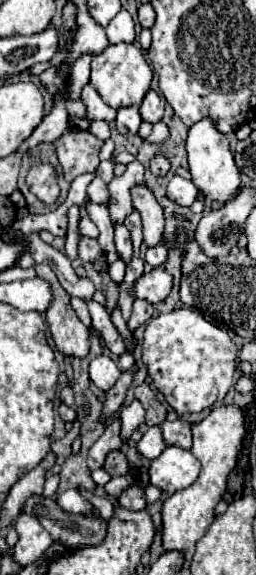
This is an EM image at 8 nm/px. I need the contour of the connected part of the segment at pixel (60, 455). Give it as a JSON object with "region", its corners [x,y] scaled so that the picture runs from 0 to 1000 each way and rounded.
{"region":[[[301,730],[301,734],[285,737],[285,748],[262,751],[246,765],[199,762],[199,783],[215,786],[223,800],[219,807],[184,821],[180,831],[238,821],[238,810],[254,807],[254,800],[262,800],[270,790],[277,790],[277,772],[285,772],[285,765],[309,758],[309,744],[316,744],[316,737],[309,737],[309,730]]]}

